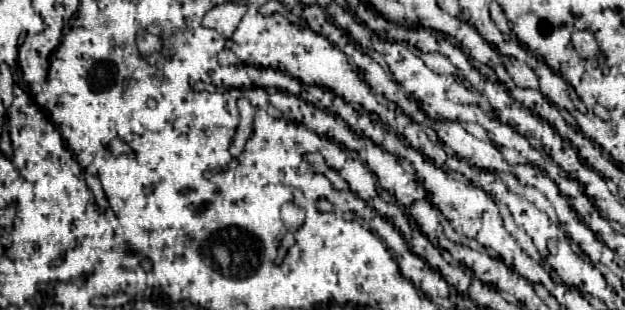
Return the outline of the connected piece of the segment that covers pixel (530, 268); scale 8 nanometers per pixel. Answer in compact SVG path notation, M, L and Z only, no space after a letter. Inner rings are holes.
M522 248L521 256L515 258L515 266L517 266L517 270L515 270L515 268L512 269L525 277L528 281L547 286L547 281L550 280L549 273L545 268L543 268L544 266L541 266L541 264L532 260L530 256L522 250Z

